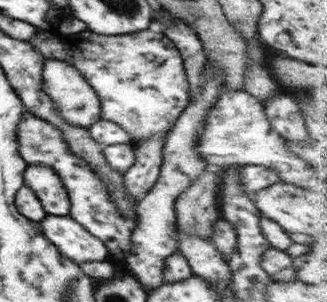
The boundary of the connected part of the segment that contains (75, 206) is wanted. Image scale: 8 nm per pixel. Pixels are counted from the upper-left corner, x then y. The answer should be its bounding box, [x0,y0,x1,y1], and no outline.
[17,112,132,260]

